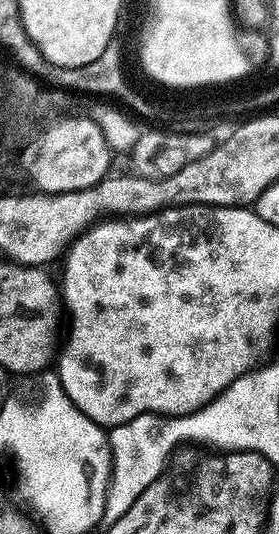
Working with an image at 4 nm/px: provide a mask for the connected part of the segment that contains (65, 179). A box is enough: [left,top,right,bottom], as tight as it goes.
[32,115,111,193]

